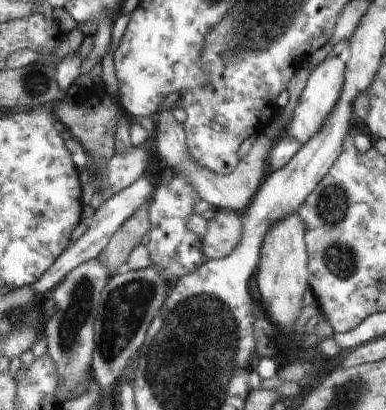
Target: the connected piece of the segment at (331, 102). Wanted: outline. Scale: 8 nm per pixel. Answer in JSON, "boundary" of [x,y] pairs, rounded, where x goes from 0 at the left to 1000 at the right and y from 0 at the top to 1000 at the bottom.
{"boundary":[[[850,134],[813,161],[803,176],[793,212],[777,232],[762,266],[756,293],[736,315],[736,329],[767,337],[780,351],[793,349],[834,310],[839,293],[870,256],[894,195],[894,154],[870,134]]]}

